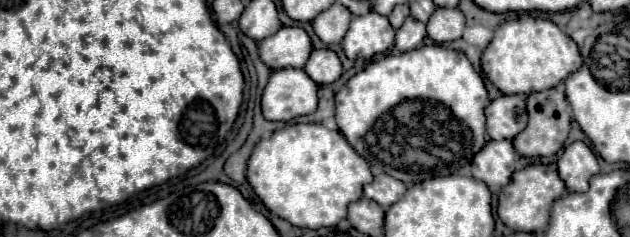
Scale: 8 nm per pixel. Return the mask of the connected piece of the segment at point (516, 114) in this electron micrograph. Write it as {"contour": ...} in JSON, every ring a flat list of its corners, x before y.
{"contour":[[502,95,494,99,484,109,484,115,490,139,514,139,528,121,522,95]]}

